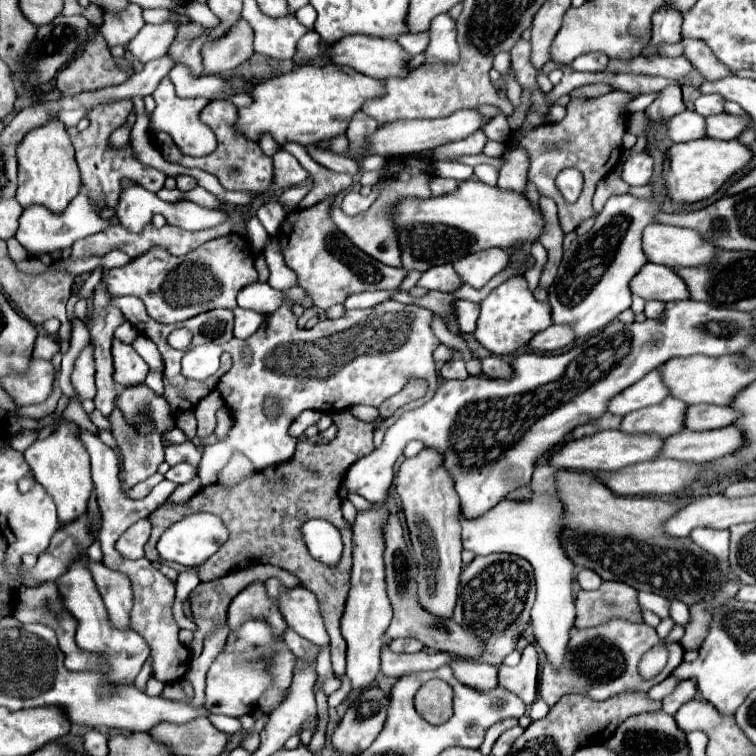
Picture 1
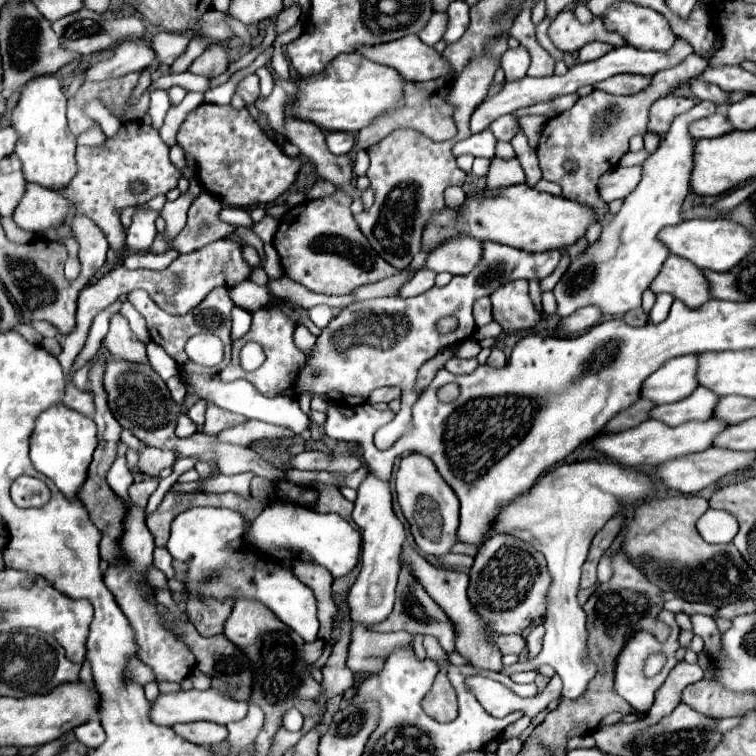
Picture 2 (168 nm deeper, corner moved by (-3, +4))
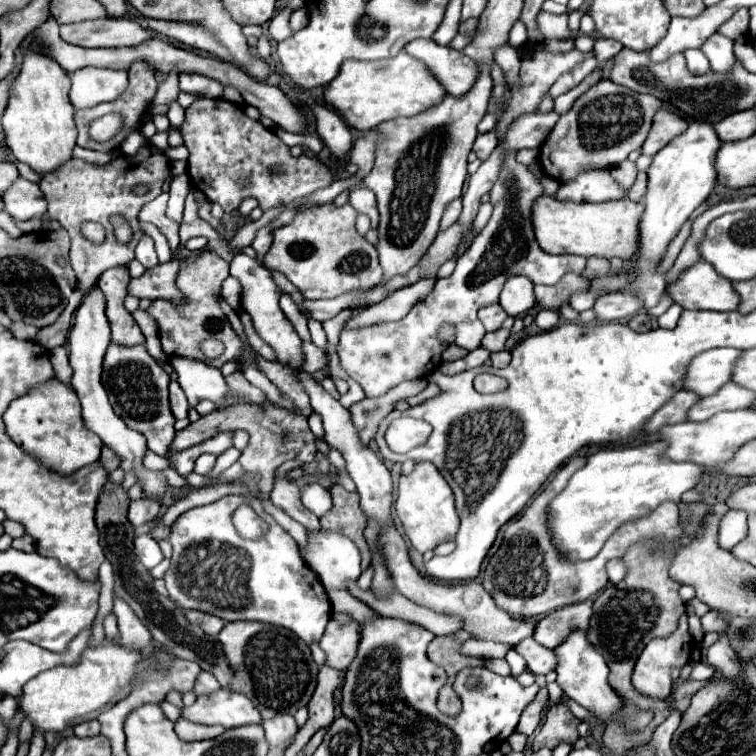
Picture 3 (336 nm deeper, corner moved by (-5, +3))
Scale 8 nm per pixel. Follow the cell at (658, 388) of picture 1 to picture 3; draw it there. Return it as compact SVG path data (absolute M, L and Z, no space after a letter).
M711 349L697 355L685 375L685 389L707 397L717 393L725 383L731 381L731 371L737 359L741 357L741 349Z

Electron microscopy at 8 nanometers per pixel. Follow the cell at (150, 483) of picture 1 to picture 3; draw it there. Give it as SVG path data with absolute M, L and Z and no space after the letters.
M139 499L139 501L131 501L129 505L129 523L133 527L141 527L147 521L153 521L159 513L159 501L157 499Z

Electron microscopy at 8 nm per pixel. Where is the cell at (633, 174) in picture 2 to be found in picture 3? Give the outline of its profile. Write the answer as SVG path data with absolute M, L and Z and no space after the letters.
M609 171L579 173L573 181L561 183L553 195L557 201L573 203L603 203L625 197L623 189L613 181Z

